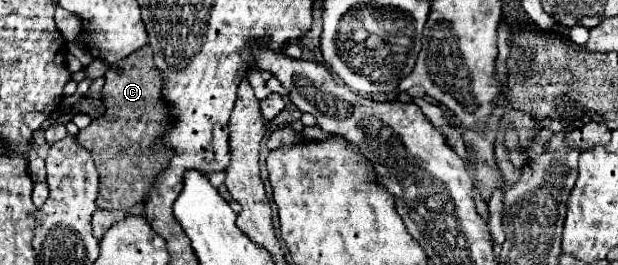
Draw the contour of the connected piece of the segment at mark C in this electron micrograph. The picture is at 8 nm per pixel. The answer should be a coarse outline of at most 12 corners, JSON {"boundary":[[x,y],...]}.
{"boundary":[[149,45],[109,67],[77,135],[99,209],[129,211],[171,159]]}

